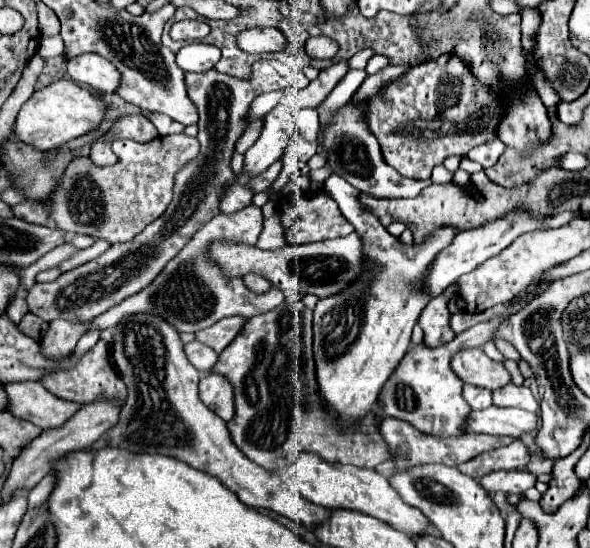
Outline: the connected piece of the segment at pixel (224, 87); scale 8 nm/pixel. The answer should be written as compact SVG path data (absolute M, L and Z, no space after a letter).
M259 60L251 66L251 76L239 80L217 70L203 74L185 74L187 94L199 110L199 156L189 160L181 172L175 176L173 202L149 228L137 234L133 240L123 244L113 244L99 258L61 274L57 280L47 284L33 284L27 292L29 312L51 322L55 318L65 318L69 322L89 322L99 314L107 312L121 300L147 288L157 274L173 260L181 248L195 236L195 232L219 214L219 204L227 188L233 184L235 174L231 170L231 156L235 152L235 142L245 132L245 118L255 96L281 88L281 82L289 82L289 68L279 60Z

